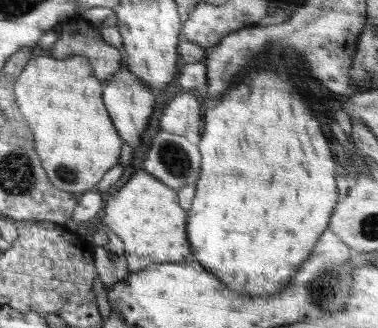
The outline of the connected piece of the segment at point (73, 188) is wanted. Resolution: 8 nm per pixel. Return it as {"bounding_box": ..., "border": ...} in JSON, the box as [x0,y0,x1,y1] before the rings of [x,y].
{"bounding_box":[17,55,124,195],"border":[[[51,55],[34,58],[29,62],[29,68],[21,72],[21,80],[17,80],[17,100],[21,100],[21,112],[25,112],[25,120],[29,120],[33,136],[37,136],[41,164],[45,164],[45,172],[49,172],[49,180],[53,180],[55,188],[76,195],[93,190],[103,174],[117,164],[121,144],[124,143],[104,104],[105,83],[95,76],[92,64],[84,56],[71,56],[63,60]]]}

